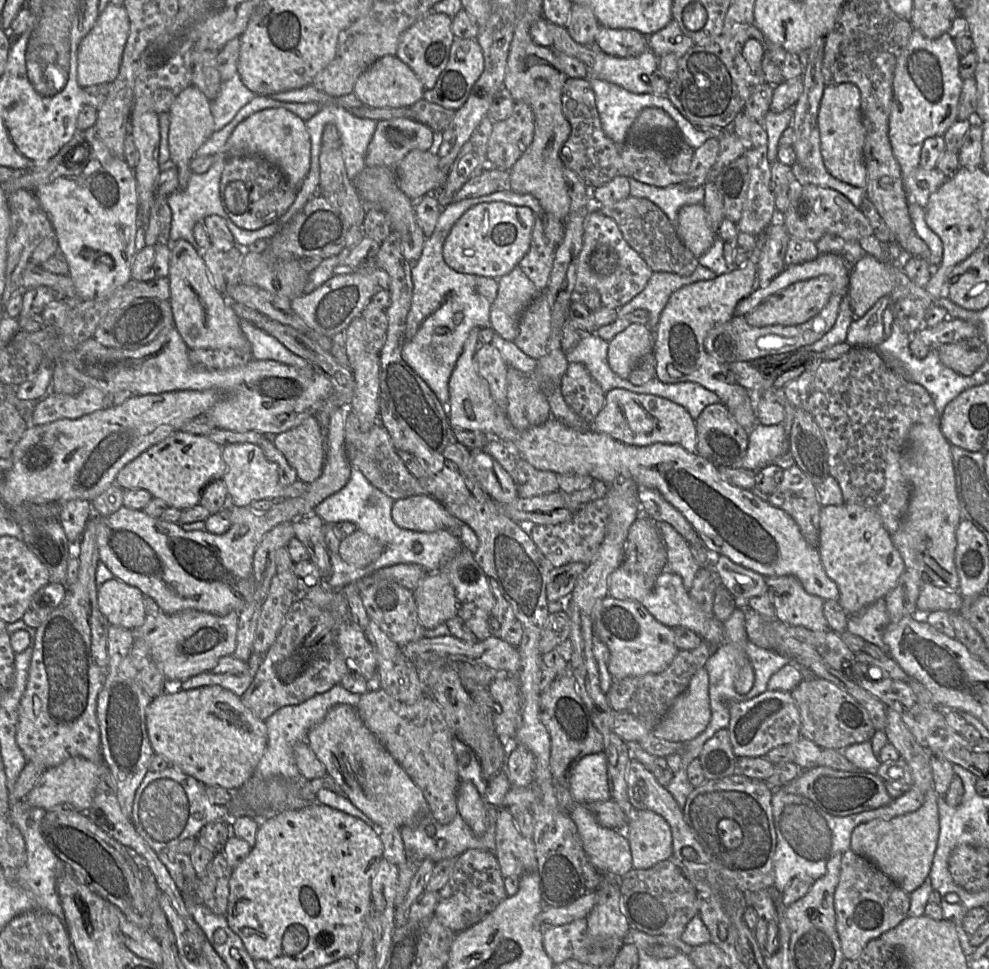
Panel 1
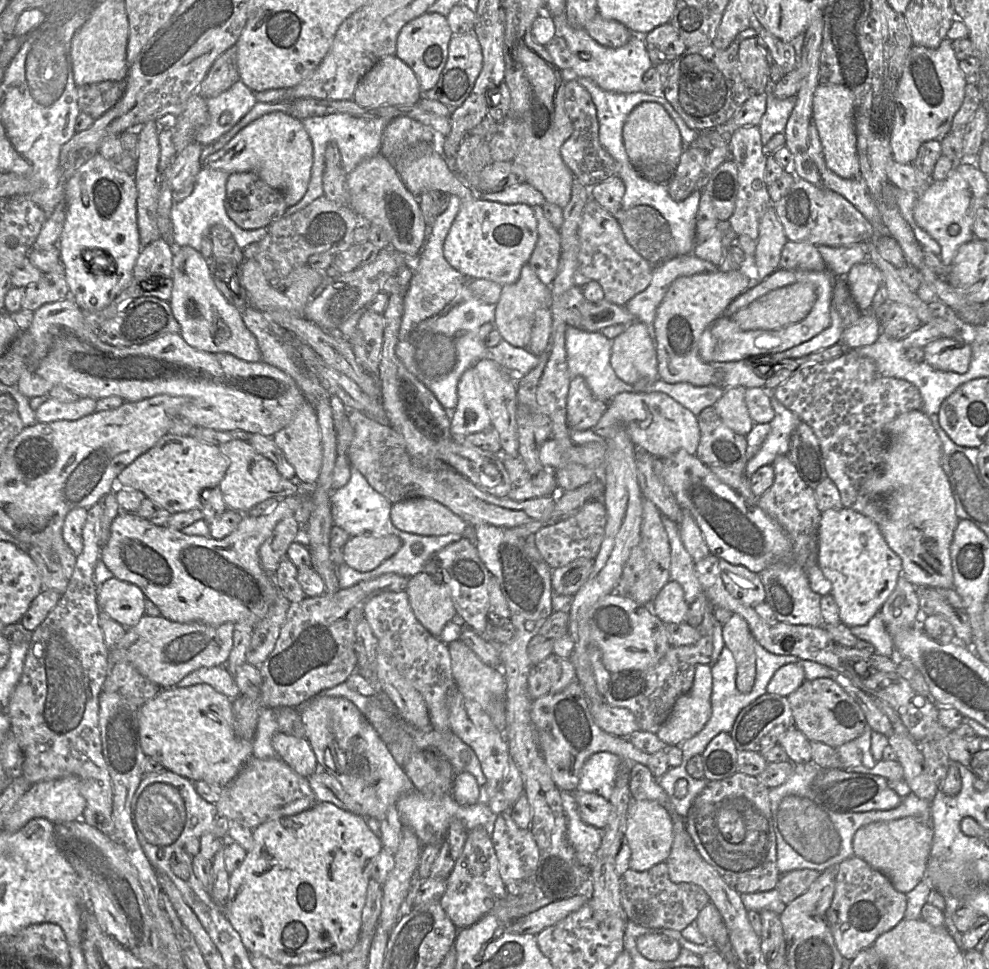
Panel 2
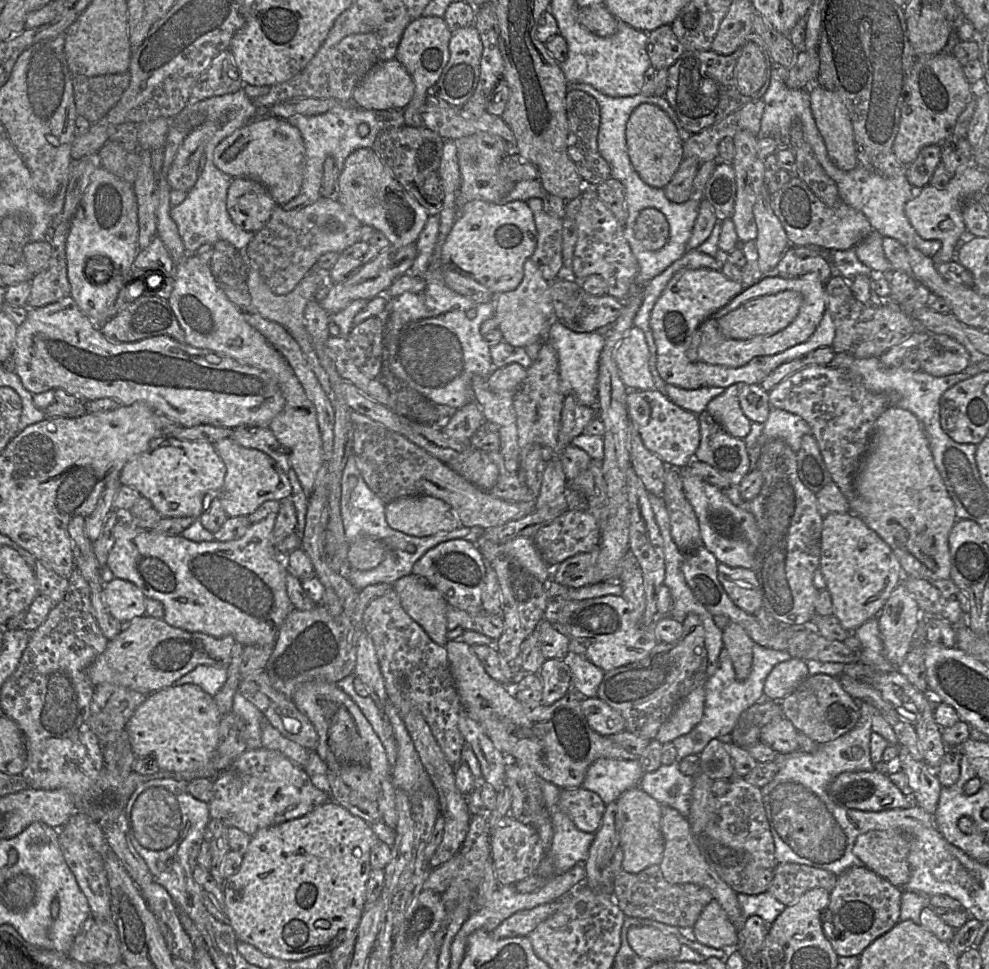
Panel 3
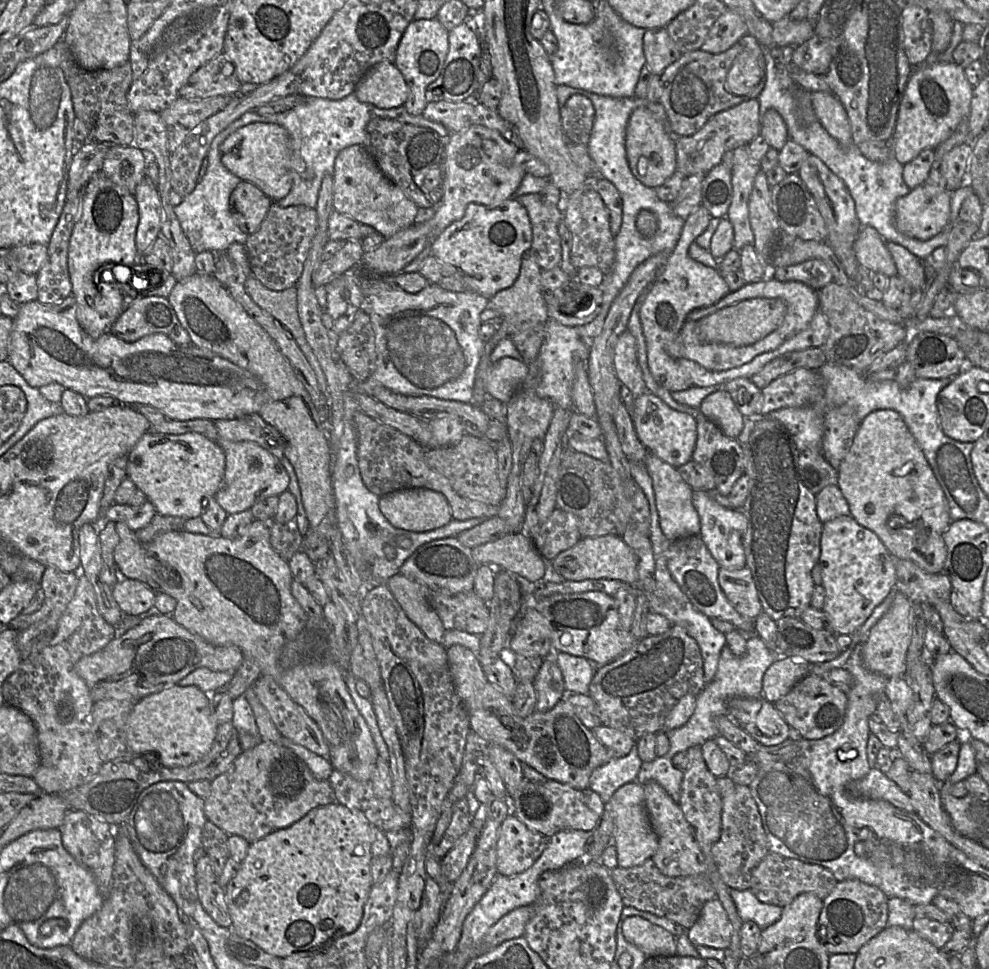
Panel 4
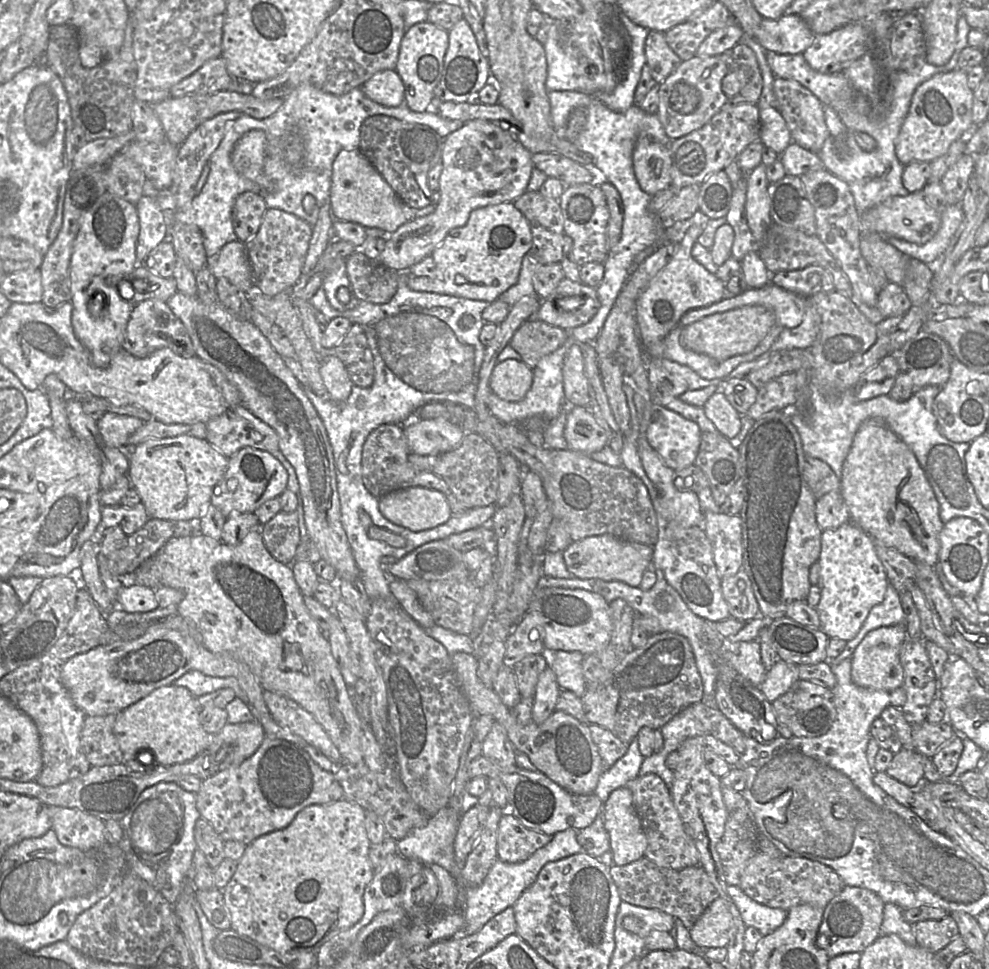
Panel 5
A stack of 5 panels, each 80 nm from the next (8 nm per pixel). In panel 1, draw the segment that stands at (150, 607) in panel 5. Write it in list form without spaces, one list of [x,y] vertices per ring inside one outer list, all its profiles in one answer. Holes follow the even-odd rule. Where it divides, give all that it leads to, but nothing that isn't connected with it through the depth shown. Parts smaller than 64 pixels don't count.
[[[115,577],[98,587],[97,606],[109,625],[130,631],[142,626],[146,618],[142,592]]]

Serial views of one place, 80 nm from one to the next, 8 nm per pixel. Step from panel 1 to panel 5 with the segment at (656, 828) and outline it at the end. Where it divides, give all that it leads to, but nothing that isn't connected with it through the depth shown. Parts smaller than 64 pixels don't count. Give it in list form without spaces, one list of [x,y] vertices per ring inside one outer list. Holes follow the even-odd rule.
[[[629,788],[614,790],[603,804],[603,814],[614,865],[624,866],[644,857],[648,842]]]

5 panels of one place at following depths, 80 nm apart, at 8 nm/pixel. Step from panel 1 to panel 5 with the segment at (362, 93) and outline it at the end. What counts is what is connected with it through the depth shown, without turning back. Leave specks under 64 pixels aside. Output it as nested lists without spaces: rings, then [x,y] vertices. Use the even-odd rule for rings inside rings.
[[[396,70],[375,73],[361,88],[366,97],[386,107],[397,107],[404,102],[405,88]]]

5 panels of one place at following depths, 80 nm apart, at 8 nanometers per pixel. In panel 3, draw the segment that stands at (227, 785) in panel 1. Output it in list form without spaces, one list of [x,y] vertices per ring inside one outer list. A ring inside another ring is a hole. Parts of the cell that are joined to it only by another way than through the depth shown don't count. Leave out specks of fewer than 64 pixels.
[[[195,684],[170,686],[149,694],[126,723],[136,758],[152,756],[160,770],[182,773],[209,763],[219,742],[222,719],[213,696]]]

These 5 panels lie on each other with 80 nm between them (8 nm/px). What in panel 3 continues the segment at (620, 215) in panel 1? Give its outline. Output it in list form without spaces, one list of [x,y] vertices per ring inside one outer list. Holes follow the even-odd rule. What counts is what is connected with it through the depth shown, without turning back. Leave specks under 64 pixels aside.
[[[655,208],[642,209],[634,225],[634,236],[645,251],[662,248],[669,238],[669,225],[665,216]]]

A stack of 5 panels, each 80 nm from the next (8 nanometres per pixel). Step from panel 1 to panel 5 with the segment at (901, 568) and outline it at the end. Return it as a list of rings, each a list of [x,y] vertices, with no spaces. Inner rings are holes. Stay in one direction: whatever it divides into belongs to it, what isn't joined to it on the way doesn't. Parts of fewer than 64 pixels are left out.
[[[852,521],[836,529],[822,531],[818,562],[820,574],[817,585],[821,598],[815,608],[820,629],[829,638],[849,641],[857,635],[870,610],[884,599],[889,585],[885,568],[877,556],[872,537]]]

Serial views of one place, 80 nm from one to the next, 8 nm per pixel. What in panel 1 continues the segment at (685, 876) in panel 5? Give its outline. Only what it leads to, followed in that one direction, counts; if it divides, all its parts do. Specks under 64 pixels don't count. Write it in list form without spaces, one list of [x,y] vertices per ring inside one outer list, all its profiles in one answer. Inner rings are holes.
[[[672,859],[648,869],[633,868],[618,879],[621,904],[630,928],[653,936],[681,938],[689,921],[699,914],[697,892]]]

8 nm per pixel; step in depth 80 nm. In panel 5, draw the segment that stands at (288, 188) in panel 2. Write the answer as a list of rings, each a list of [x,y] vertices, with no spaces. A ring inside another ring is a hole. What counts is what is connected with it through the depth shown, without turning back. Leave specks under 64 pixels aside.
[[[251,130],[235,144],[231,160],[240,175],[255,182],[264,191],[274,192],[275,184],[264,172],[266,144],[266,135],[262,130]]]

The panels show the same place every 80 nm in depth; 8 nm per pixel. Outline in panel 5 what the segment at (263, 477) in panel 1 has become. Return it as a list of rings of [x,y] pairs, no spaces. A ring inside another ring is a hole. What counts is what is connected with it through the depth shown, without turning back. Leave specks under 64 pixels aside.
[[[244,447],[228,458],[228,466],[215,487],[210,504],[226,518],[233,514],[254,513],[266,501],[279,497],[288,484],[288,473],[283,465],[269,452]]]

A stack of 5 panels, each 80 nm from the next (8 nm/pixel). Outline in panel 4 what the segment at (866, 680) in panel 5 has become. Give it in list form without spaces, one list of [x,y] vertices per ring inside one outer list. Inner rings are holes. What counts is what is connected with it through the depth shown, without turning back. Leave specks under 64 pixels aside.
[[[896,592],[885,615],[870,629],[863,641],[862,659],[864,666],[888,679],[904,677],[907,671],[906,656],[911,641],[910,613],[912,602],[902,593]]]

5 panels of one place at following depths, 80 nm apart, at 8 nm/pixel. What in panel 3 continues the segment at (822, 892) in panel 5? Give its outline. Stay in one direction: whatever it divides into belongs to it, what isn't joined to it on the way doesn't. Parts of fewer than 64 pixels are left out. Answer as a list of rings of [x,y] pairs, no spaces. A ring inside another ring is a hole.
[[[778,863],[768,892],[788,906],[815,888],[831,892],[836,886],[837,877],[828,870],[804,864]]]

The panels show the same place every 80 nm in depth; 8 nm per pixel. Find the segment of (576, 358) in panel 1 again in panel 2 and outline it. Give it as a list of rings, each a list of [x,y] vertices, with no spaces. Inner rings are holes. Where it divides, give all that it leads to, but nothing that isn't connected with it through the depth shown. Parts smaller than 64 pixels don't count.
[[[568,326],[565,331],[565,348],[570,377],[582,376],[592,394],[599,400],[608,403],[620,392],[637,392],[637,389],[617,377],[610,365],[612,341],[601,332],[588,332]]]

